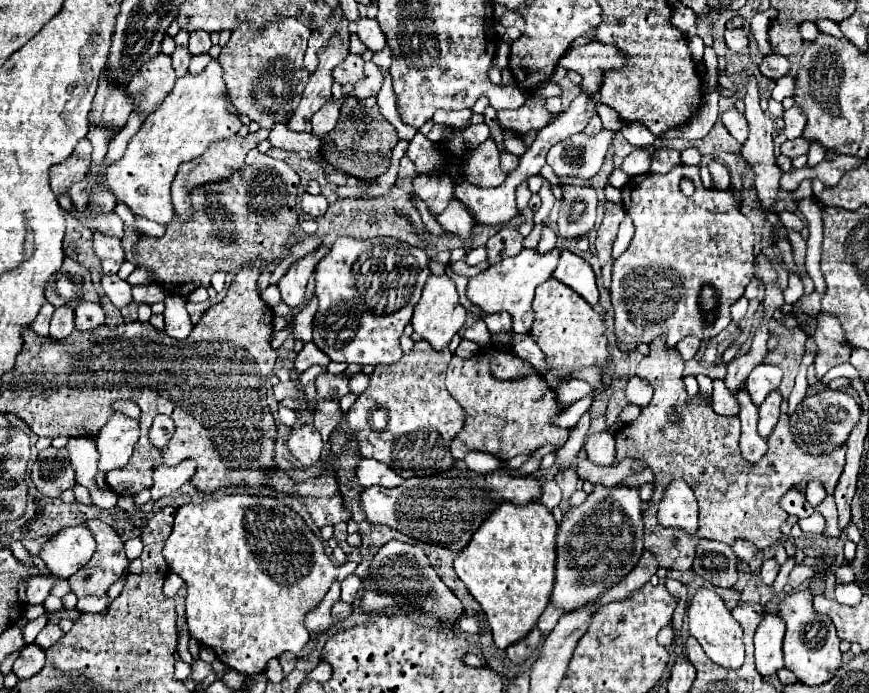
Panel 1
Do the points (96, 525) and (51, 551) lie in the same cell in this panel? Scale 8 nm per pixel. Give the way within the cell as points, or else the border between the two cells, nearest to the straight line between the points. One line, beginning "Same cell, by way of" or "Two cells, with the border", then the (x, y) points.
Two cells, with the border (88, 562), (90, 561), (90, 558), (93, 558), (93, 553), (95, 553), (96, 551), (96, 541), (92, 532), (90, 532), (85, 526), (81, 525)

